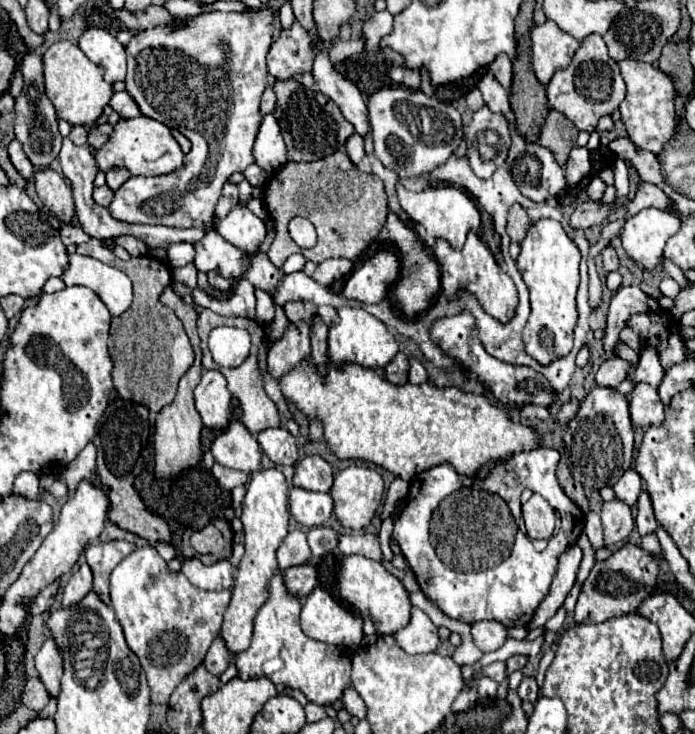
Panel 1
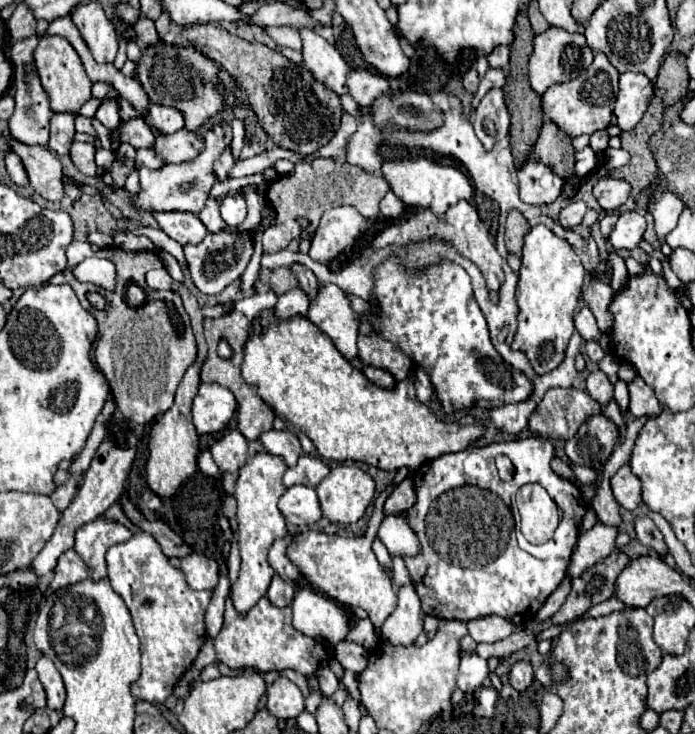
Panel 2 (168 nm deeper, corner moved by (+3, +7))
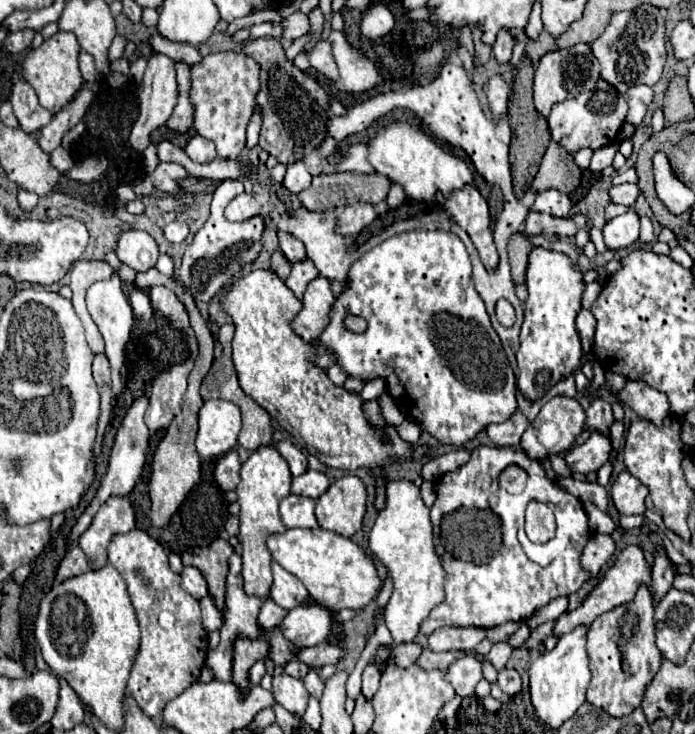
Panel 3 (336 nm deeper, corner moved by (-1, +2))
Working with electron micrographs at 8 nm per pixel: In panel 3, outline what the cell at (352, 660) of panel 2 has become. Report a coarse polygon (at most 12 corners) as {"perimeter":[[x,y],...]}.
{"perimeter":[[380,669],[362,673],[362,693],[372,699],[380,687]]}

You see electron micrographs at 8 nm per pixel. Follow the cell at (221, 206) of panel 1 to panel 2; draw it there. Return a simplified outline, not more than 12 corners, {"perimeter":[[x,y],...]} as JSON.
{"perimeter":[[230,148],[214,162],[220,182],[230,180],[234,166]]}

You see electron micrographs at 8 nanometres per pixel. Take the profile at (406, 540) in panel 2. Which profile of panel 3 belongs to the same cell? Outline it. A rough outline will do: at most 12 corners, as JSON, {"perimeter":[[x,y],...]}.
{"perimeter":[[390,481],[368,535],[392,595],[382,613],[410,643],[446,573],[430,509],[412,481]]}

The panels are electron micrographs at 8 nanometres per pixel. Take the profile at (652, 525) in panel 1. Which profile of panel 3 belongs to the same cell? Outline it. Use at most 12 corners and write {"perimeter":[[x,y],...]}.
{"perimeter":[[658,551],[652,567],[654,603],[672,589],[674,573],[668,555]]}

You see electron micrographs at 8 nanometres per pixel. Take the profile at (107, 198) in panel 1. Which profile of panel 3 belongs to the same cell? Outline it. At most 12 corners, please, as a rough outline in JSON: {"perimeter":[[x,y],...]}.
{"perimeter":[[154,53],[130,145],[144,151],[178,101],[174,61]]}

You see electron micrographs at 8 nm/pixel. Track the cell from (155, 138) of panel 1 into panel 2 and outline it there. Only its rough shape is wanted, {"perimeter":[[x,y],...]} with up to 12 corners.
{"perimeter":[[186,130],[154,138],[152,150],[164,162],[194,158],[202,140]]}

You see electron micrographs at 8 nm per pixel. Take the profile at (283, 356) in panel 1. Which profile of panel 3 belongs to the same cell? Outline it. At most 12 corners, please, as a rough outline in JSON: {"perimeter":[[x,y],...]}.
{"perimeter":[[310,259],[292,263],[286,285],[300,299],[318,277]]}

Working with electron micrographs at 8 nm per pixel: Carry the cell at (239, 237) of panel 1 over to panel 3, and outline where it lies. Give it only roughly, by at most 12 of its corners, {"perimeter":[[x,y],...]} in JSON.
{"perimeter":[[250,193],[234,197],[226,207],[226,219],[246,221],[260,213]]}

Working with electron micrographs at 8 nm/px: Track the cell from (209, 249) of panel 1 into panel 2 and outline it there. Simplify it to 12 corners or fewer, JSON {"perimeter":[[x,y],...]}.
{"perimeter":[[156,212],[160,228],[180,244],[200,244],[208,234],[190,212]]}

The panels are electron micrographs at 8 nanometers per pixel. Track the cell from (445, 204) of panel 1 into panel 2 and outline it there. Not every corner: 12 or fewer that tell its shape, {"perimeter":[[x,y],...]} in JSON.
{"perimeter":[[428,158],[384,162],[392,192],[436,216],[474,198],[454,166]]}

